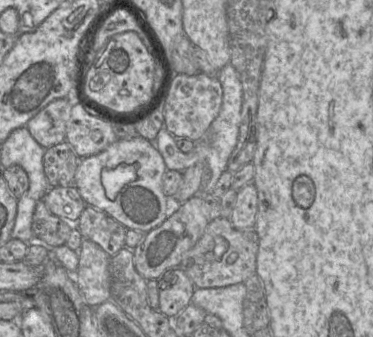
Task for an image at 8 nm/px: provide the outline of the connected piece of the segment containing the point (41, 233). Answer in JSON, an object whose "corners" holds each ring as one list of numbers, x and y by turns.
{"corners":[[42,199,37,202,32,220,36,240,40,239,49,247,55,248,66,243,71,230,72,224,50,213]]}

